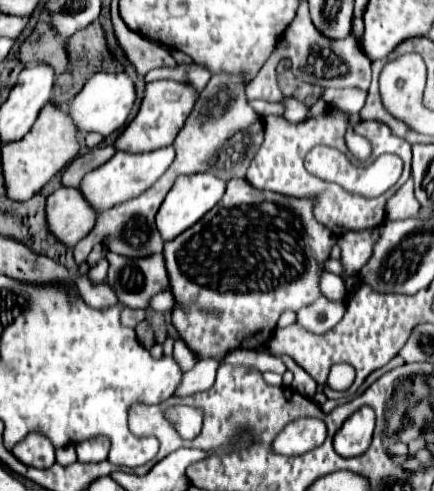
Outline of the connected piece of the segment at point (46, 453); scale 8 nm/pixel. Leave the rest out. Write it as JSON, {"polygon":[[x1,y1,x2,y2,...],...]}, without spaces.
{"polygon":[[28,434,12,448,12,454,26,466,48,468,54,464,54,446,42,434]]}

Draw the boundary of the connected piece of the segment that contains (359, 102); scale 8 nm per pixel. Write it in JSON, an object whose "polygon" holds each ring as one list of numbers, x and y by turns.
{"polygon":[[324,88,324,92,320,94,320,98,330,104,330,106,338,106,350,114,358,114,360,108,366,102,366,92,356,90,356,88,346,88,346,90,334,90,334,88]]}

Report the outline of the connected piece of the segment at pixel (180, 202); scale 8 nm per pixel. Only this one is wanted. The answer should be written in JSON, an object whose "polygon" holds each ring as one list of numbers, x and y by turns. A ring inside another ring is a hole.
{"polygon":[[200,172,194,176,178,176,156,214,156,226,158,226,158,232,162,234,162,240,164,242,174,240,178,234,194,226,210,208,214,208,220,202,224,188,226,188,226,182,216,178,210,172]]}

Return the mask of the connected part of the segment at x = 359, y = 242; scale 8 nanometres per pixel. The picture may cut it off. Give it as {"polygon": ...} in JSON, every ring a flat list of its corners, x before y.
{"polygon":[[378,228,372,230,348,231,342,234,337,244,342,250,340,264,344,276,354,276,366,264,372,252,372,244,378,240]]}

